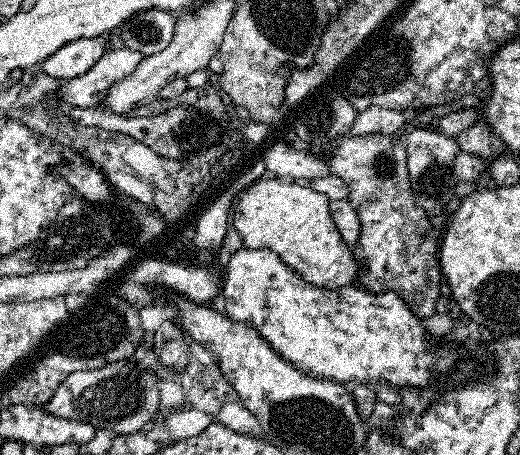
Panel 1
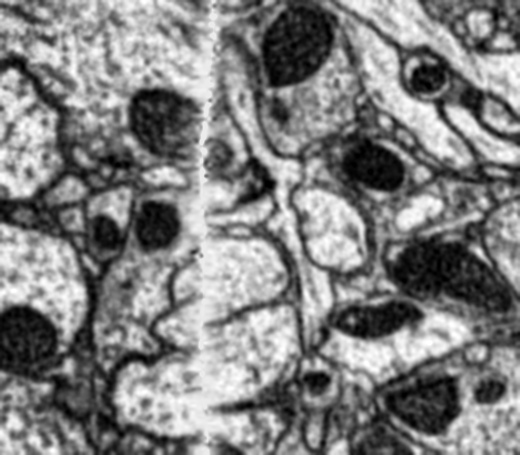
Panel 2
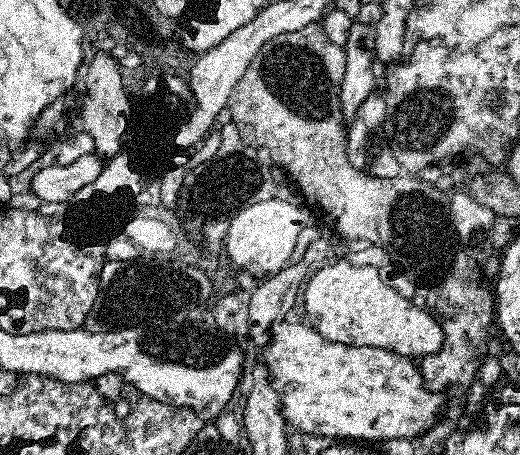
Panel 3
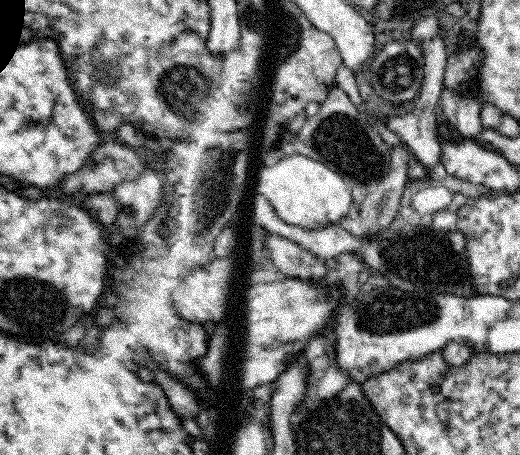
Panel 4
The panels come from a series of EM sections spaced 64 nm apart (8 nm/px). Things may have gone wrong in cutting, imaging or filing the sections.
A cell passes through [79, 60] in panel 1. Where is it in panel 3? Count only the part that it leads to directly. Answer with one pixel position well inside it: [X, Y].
[71, 149]

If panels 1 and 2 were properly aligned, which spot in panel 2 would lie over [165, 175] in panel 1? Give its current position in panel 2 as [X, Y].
[401, 213]

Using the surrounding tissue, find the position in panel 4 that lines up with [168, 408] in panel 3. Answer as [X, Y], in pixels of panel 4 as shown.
[396, 373]

